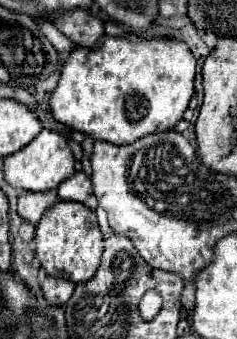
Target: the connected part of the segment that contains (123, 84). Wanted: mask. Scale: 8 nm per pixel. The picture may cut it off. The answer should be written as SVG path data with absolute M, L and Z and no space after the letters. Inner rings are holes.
M104 36L92 48L76 46L62 64L60 80L50 94L50 108L58 122L90 134L94 140L110 144L128 144L150 132L174 128L194 96L196 58L190 48L176 38L136 38L136 36Z

